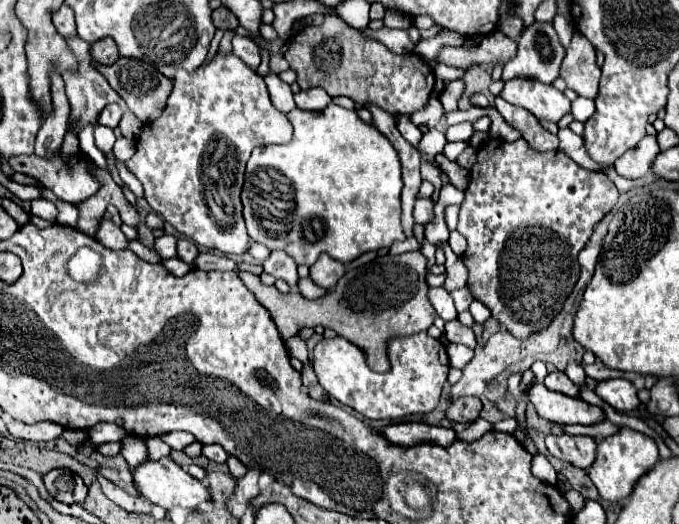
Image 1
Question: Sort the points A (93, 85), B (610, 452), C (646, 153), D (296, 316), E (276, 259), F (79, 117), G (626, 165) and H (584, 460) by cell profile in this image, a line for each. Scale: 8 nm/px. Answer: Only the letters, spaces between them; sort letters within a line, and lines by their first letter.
A F
B
C G
D
E
H

